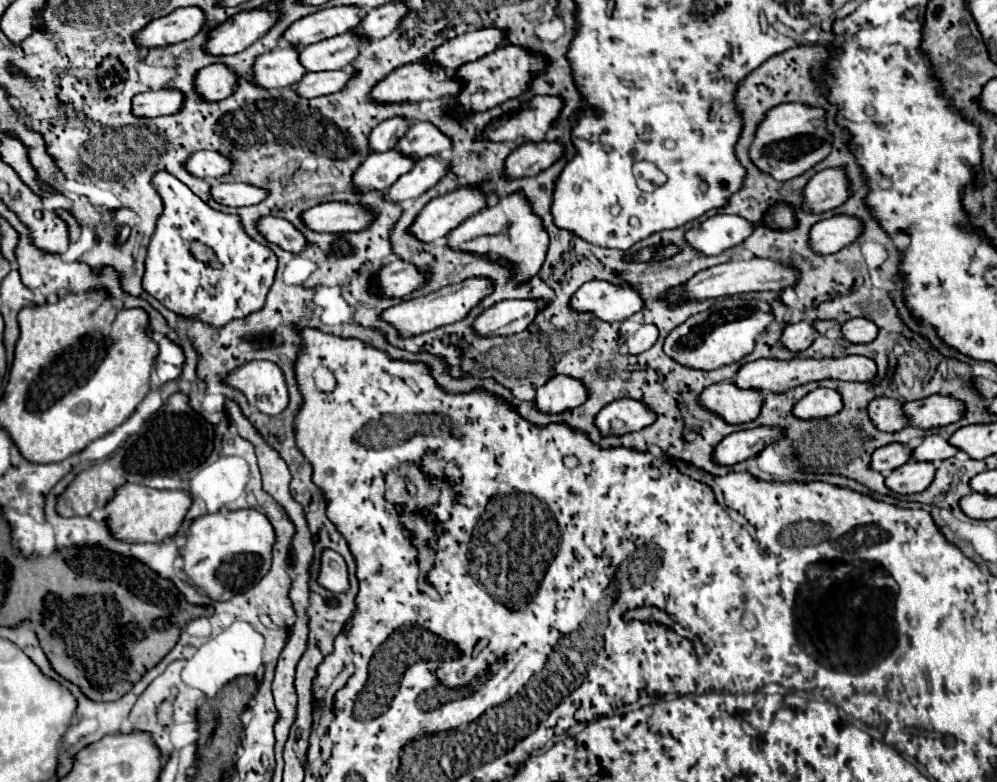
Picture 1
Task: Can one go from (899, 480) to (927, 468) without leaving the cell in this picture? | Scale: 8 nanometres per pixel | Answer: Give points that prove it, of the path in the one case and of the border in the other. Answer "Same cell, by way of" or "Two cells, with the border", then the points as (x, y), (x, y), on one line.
Same cell, by way of (913, 478)

